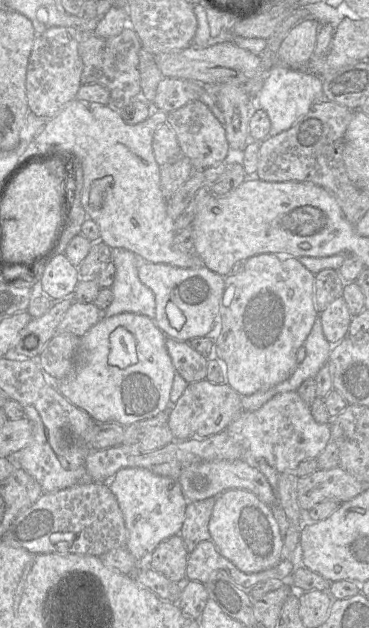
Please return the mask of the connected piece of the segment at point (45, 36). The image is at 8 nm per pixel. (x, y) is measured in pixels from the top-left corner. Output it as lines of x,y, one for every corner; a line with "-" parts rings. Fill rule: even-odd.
50,27
35,37
26,72
26,98
29,110
37,116
54,116
76,95
82,85
83,62
79,54
80,30
76,27

